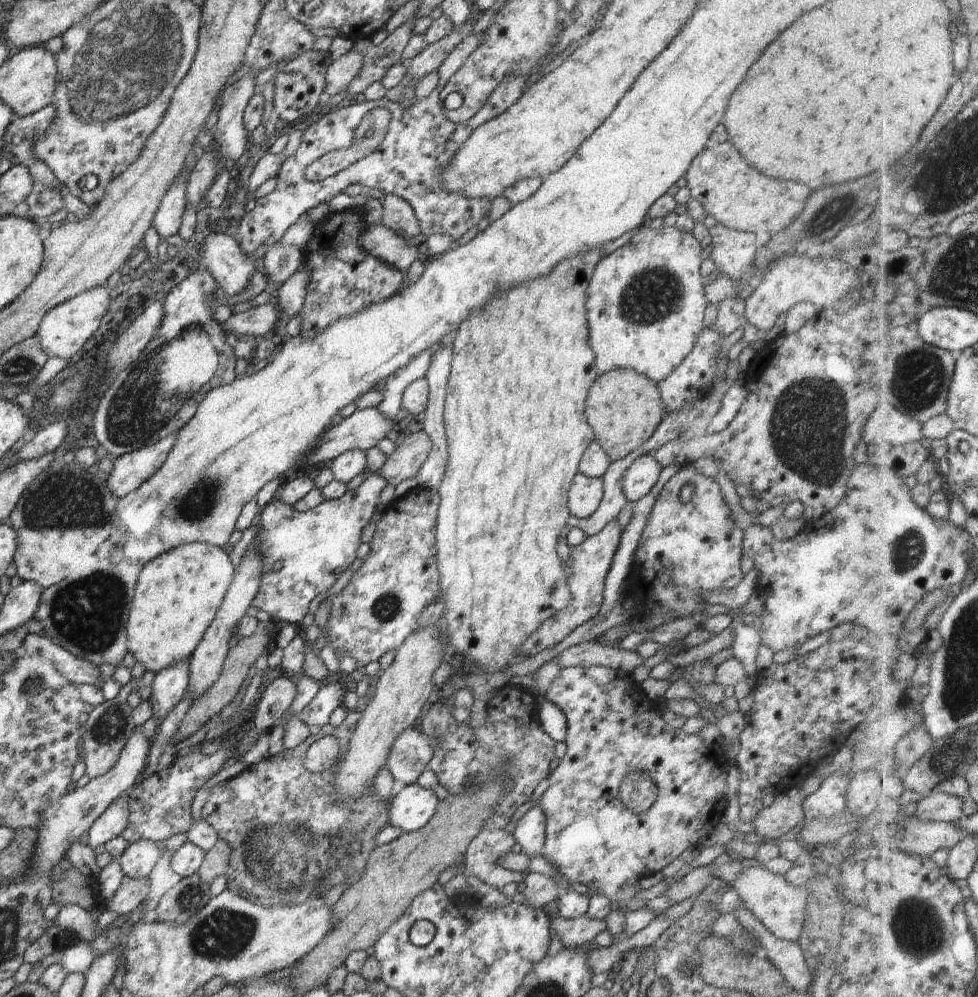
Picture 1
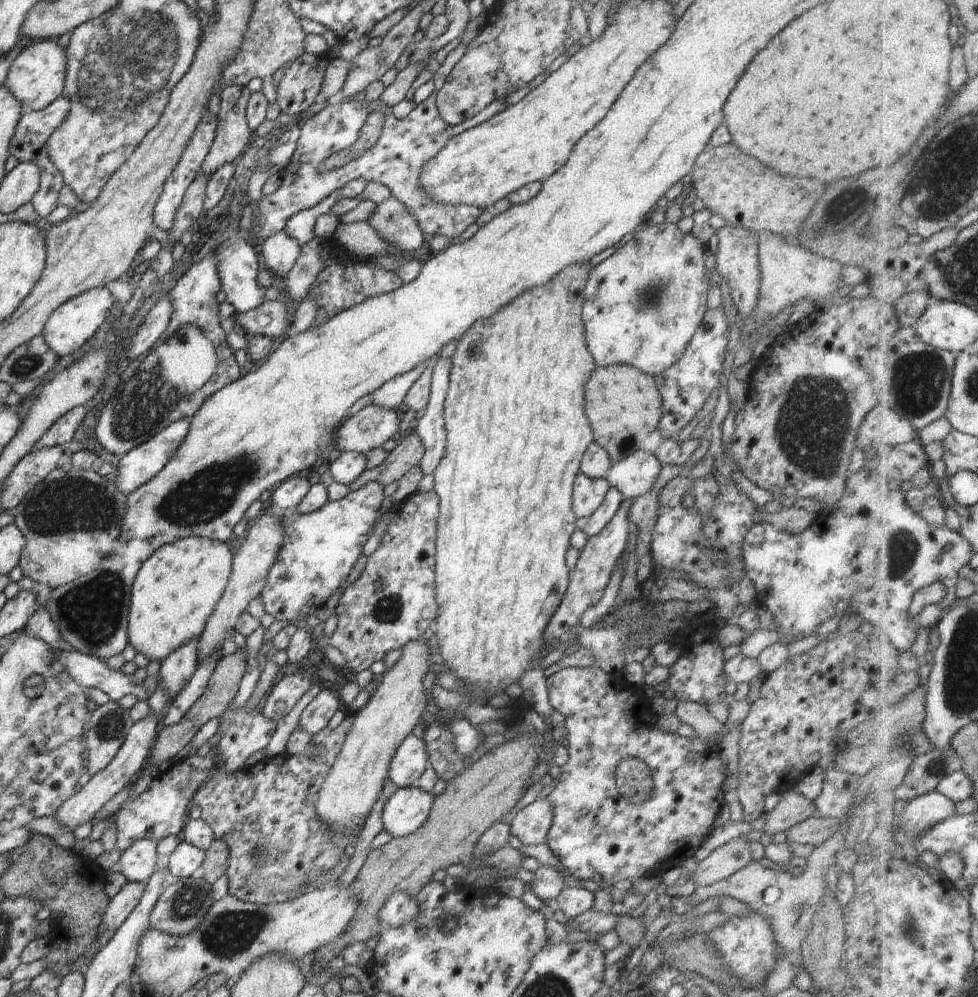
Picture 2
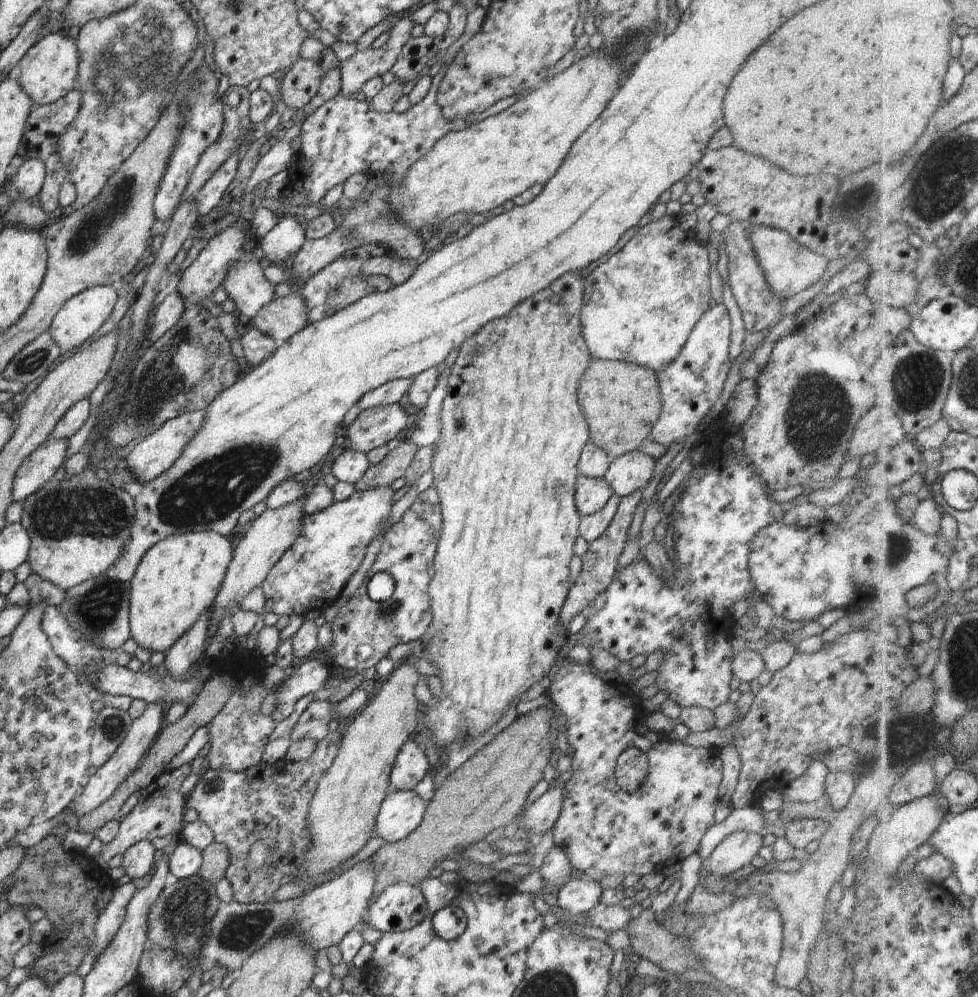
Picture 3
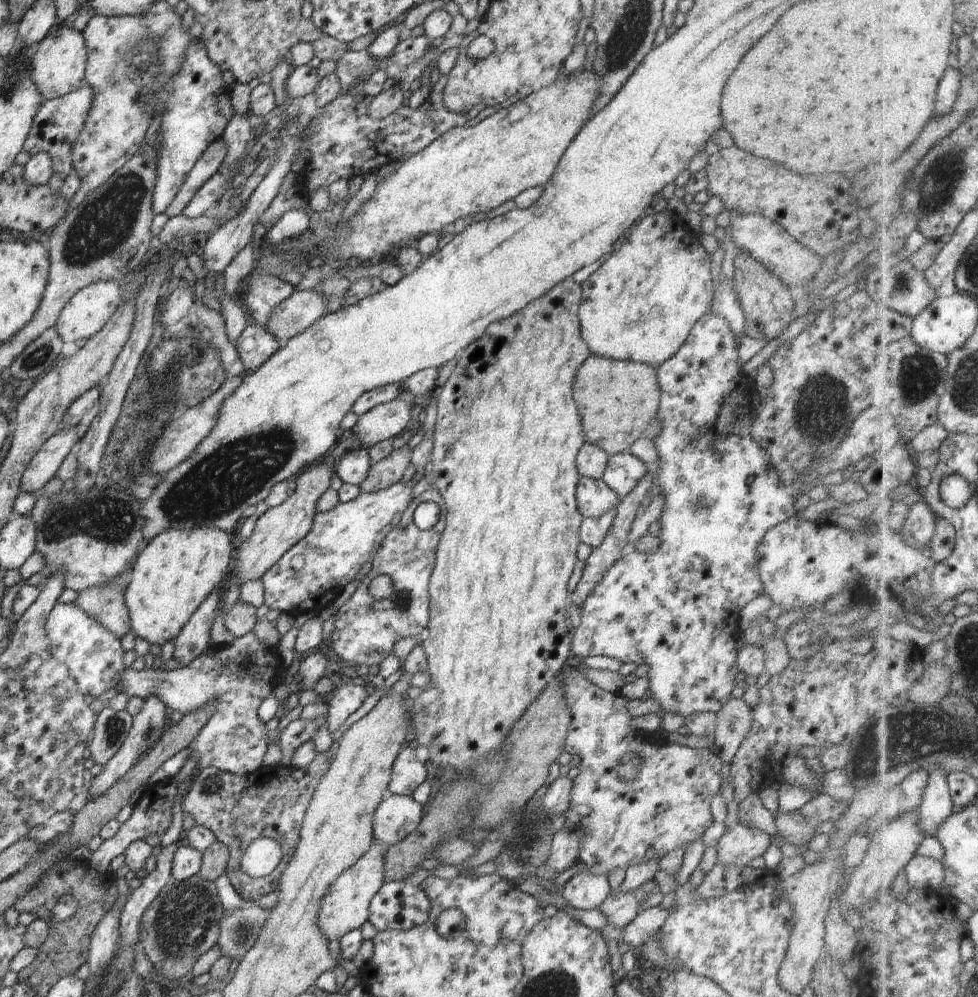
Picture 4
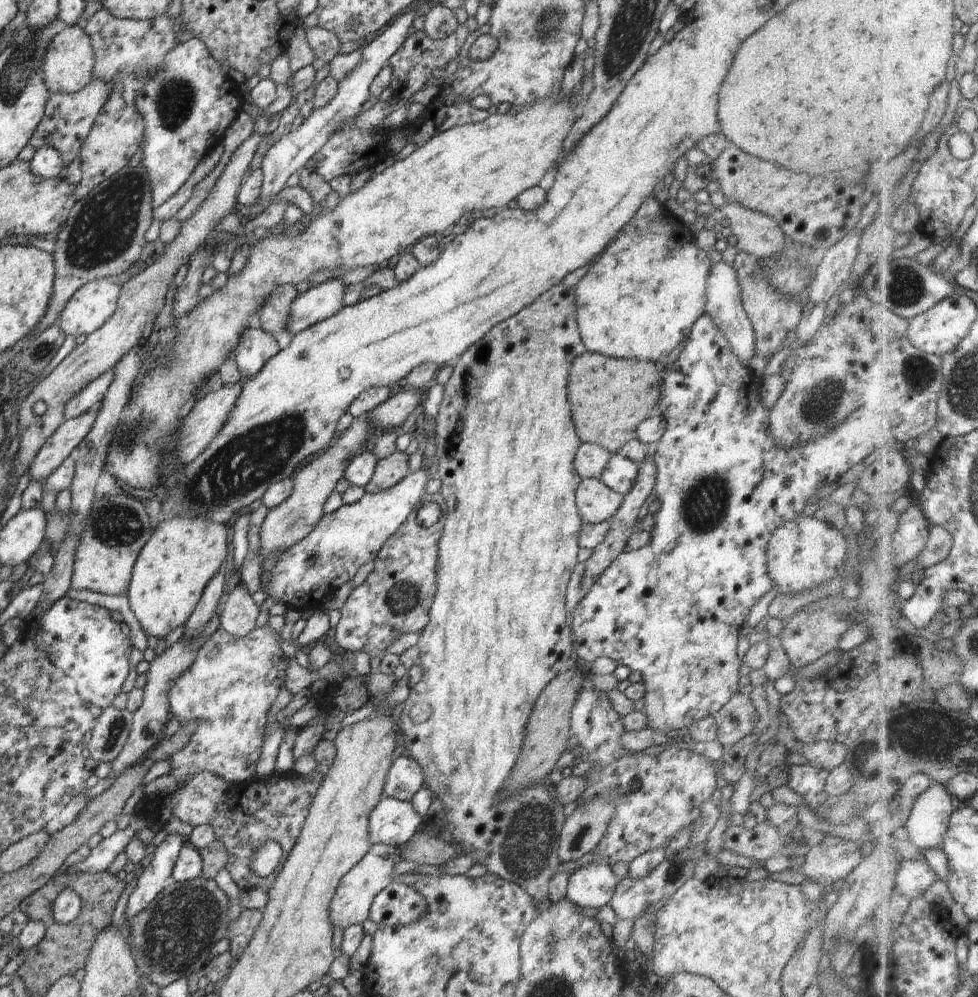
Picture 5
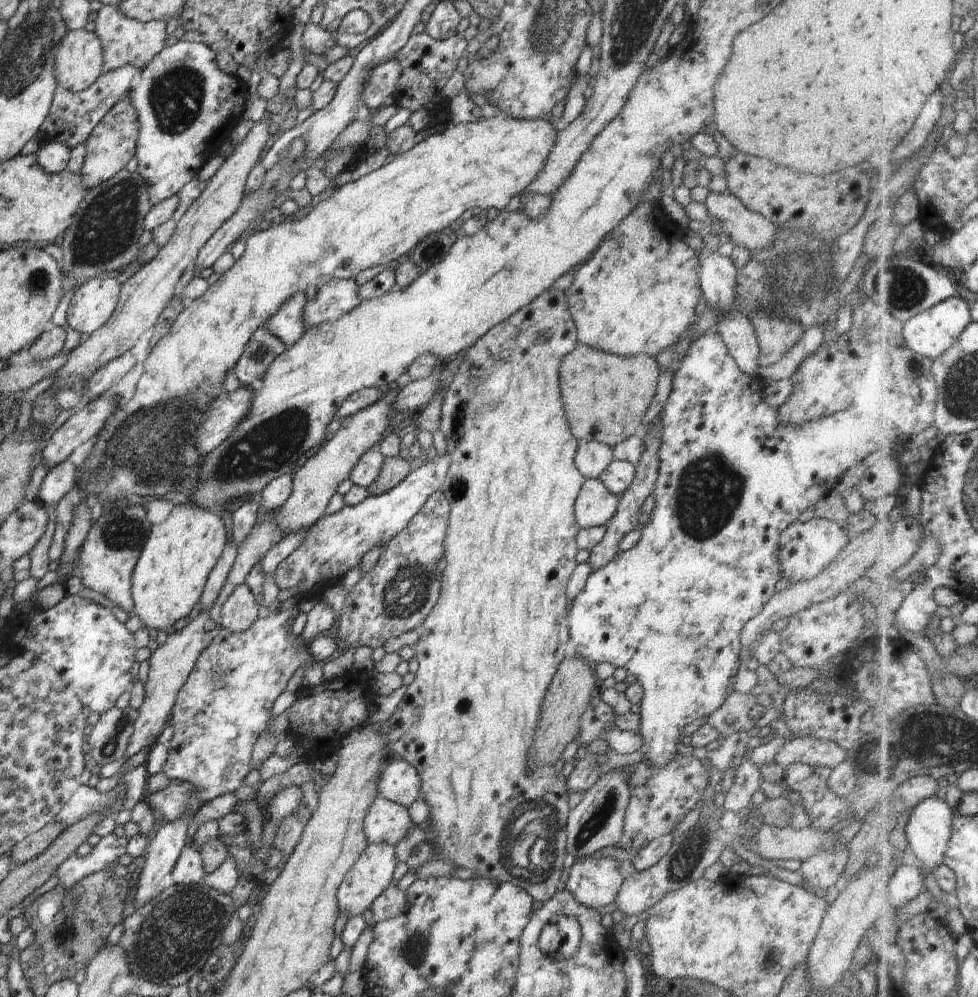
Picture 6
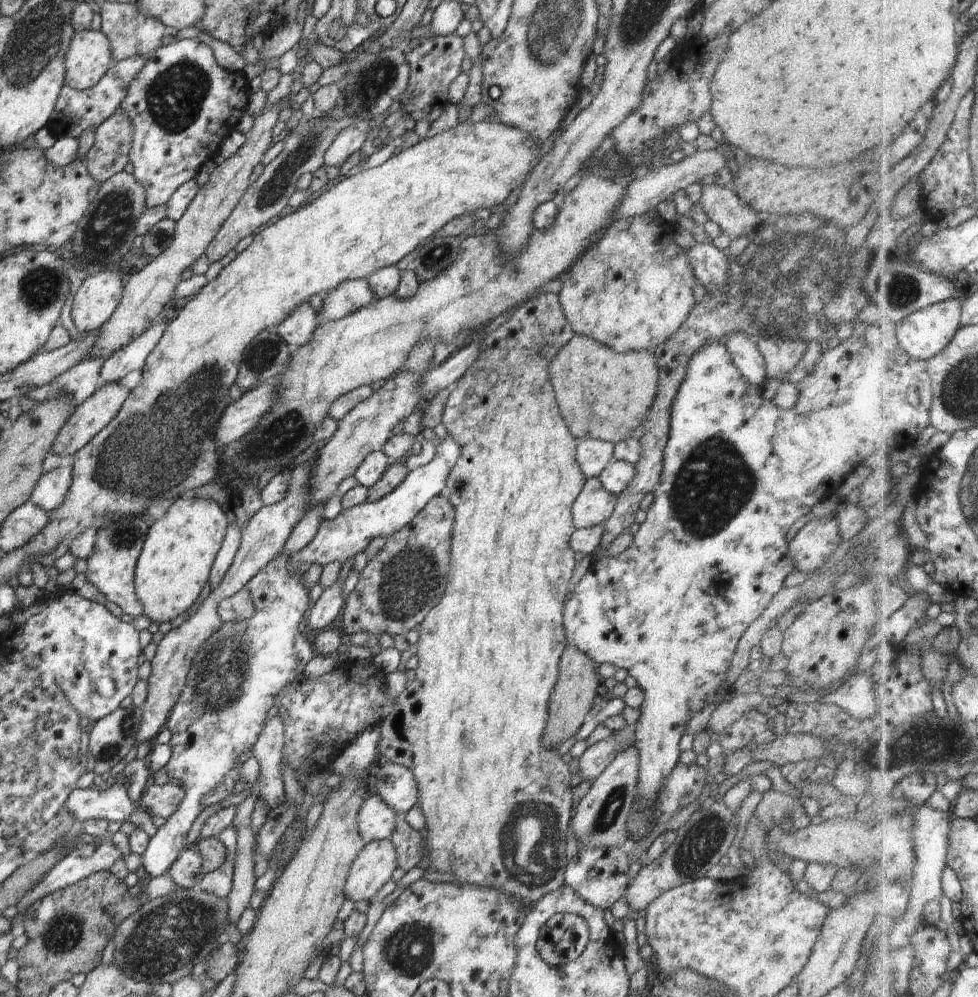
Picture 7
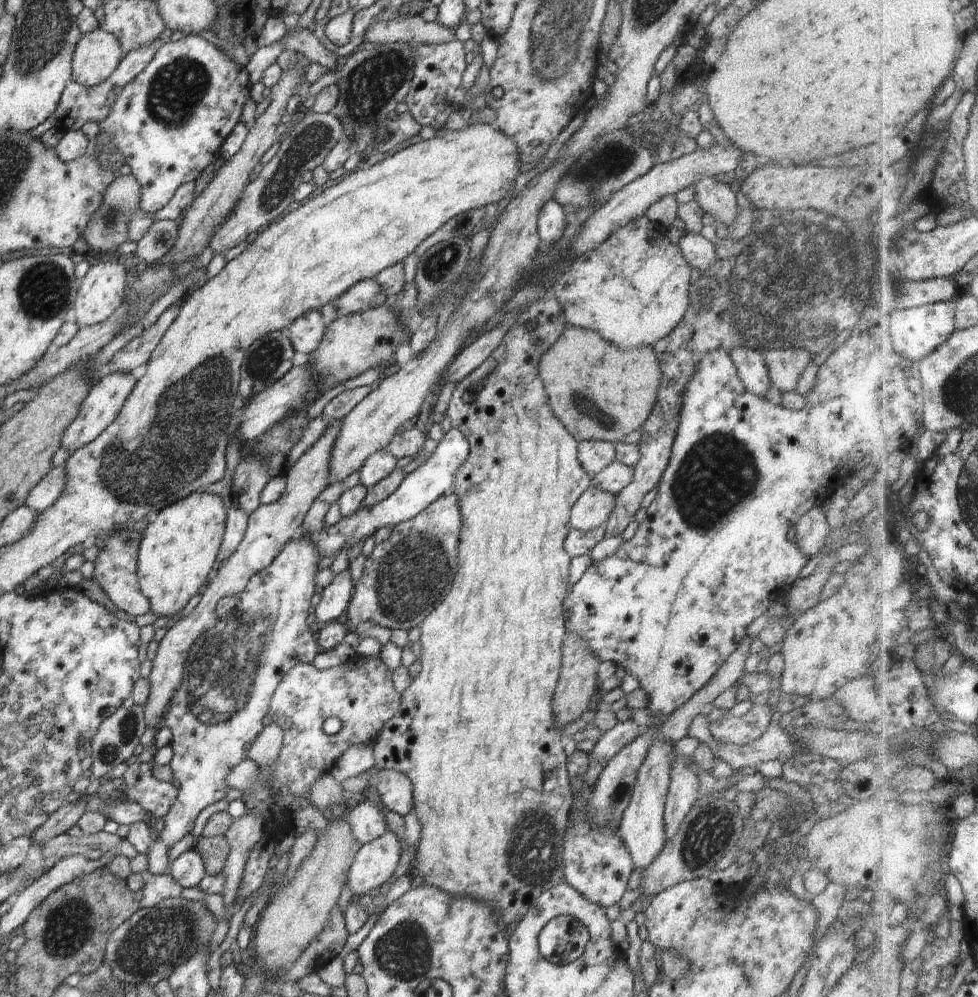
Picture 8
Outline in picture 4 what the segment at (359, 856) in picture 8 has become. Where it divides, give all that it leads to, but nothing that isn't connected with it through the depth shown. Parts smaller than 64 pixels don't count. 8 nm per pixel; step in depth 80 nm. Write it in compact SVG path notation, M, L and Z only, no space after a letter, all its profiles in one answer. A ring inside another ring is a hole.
M374 842L371 849L361 856L356 864L344 870L333 885L327 888L327 893L320 903L316 926L319 926L329 943L335 938L340 940L351 930L360 929L362 924L368 920L369 904L385 882L383 856L387 848L387 844Z

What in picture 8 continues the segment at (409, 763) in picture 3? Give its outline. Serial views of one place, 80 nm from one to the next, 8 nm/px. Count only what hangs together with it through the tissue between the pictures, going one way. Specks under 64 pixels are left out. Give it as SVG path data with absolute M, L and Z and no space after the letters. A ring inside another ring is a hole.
M384 769L374 772L374 787L388 810L405 817L413 808L414 795L410 779L401 772Z

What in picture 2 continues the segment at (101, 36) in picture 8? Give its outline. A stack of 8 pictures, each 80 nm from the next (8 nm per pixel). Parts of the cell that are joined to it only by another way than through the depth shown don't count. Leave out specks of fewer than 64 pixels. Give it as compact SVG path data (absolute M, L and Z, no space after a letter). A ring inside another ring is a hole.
M57 40L30 42L12 61L3 87L7 88L18 102L21 102L24 110L39 111L60 98L64 88L66 69L67 55L65 49L58 46Z

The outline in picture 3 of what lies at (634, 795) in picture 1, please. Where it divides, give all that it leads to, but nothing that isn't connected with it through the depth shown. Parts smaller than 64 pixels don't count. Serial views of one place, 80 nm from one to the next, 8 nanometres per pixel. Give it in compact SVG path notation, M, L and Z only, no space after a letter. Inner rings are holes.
M636 747L627 748L615 766L615 781L625 793L637 793L648 776L647 756Z

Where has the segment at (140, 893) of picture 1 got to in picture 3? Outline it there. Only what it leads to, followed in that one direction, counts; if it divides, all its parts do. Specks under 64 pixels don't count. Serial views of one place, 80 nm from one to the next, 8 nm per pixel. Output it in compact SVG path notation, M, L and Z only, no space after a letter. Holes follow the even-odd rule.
M131 880L129 883L116 888L113 892L113 897L110 899L108 906L101 912L95 924L95 957L110 944L114 935L118 932L120 926L122 926L127 906L138 888Z

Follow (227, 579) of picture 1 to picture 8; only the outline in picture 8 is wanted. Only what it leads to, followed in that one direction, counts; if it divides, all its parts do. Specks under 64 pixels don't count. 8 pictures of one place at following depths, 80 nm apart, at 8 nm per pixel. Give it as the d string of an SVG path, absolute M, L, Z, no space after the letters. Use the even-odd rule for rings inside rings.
M204 492L189 494L186 498L169 504L146 526L137 556L137 575L140 590L148 598L150 610L156 616L172 617L176 612L191 606L197 599L210 570L215 567L226 523L227 511L224 509L222 497Z

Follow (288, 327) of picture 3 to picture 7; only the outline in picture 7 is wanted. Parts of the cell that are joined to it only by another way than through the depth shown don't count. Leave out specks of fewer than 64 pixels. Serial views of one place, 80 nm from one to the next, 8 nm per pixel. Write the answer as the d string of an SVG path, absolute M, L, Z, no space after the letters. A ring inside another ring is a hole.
M366 279L341 282L341 285L326 293L322 308L317 312L318 324L340 320L376 298Z

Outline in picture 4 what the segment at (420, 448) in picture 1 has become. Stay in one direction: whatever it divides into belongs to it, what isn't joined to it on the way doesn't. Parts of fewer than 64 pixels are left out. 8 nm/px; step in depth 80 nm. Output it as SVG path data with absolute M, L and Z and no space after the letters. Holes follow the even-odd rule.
M408 444L393 451L380 462L371 463L366 478L359 484L362 493L374 492L400 483L404 470L411 463L411 448Z

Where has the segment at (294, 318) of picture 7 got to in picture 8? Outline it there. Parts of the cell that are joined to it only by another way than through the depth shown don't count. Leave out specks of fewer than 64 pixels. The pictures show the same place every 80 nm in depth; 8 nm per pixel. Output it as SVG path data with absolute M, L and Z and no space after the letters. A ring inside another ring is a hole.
M308 310L306 314L292 322L288 328L284 329L284 333L292 342L295 350L304 352L304 354L312 354L322 336L326 334L326 325L328 320L317 310Z

